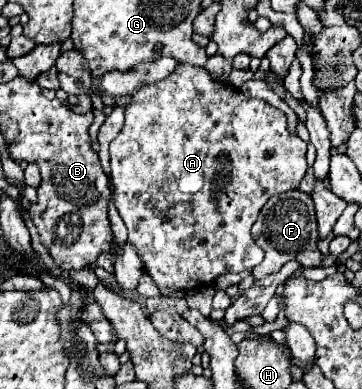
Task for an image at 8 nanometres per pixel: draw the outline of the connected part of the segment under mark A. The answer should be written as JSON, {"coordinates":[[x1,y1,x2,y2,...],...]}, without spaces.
{"coordinates":[[180,64,180,68,172,76,168,76,168,80,148,84,132,96,132,102,126,106,124,128,110,142,110,168,112,168,112,188,114,188,112,200,128,228,128,242,138,250,144,270,152,276,154,284,160,288,160,294,172,296,176,292,186,292,186,290,194,290,200,286,208,286,226,272,242,272,242,270,250,270,256,264,260,264,264,258,264,250,256,246,250,234,250,228,256,222,260,208,266,204,270,196,298,188,308,166,306,166,306,142,298,134,292,134,288,130,288,120,284,112,268,106,264,100,242,94,238,88,230,84,212,80,206,68,192,68,188,64]]}

